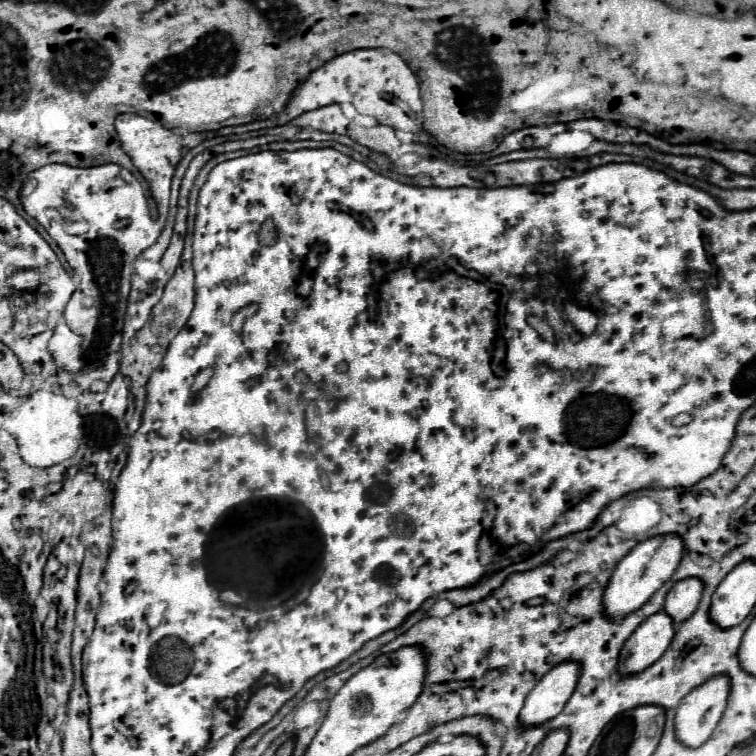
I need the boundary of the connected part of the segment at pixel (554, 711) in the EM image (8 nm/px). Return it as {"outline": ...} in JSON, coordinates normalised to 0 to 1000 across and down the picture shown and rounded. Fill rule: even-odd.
{"outline":[[[757,874],[730,882],[696,922],[696,930],[685,946],[688,959],[717,962],[722,954],[735,948],[757,919],[765,890],[767,882],[757,880]]]}

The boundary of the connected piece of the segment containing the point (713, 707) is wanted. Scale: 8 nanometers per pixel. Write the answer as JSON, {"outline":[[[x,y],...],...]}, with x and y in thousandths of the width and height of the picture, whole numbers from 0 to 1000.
{"outline":[[[947,893],[939,901],[934,901],[931,906],[915,911],[897,933],[894,938],[894,948],[892,948],[892,972],[894,978],[907,985],[907,988],[926,988],[929,983],[937,980],[937,975],[942,972],[942,964],[950,959],[958,938],[960,938],[960,925],[966,917],[966,898],[958,893]]]}

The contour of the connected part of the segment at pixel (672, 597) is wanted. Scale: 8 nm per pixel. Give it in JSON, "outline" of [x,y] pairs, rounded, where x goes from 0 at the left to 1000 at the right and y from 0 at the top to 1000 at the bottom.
{"outline":[[[921,763],[905,766],[905,769],[894,769],[889,774],[889,779],[881,787],[878,795],[878,811],[889,816],[889,821],[902,824],[907,821],[923,803],[926,798],[926,787],[929,787],[929,769]]]}

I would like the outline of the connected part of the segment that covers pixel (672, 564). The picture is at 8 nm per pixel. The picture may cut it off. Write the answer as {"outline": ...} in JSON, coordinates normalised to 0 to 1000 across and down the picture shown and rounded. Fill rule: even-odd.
{"outline":[[[870,708],[844,718],[825,739],[820,739],[799,779],[796,800],[802,816],[810,821],[820,821],[836,808],[844,808],[889,763],[902,739],[902,731],[905,731],[905,718],[894,708]]]}

